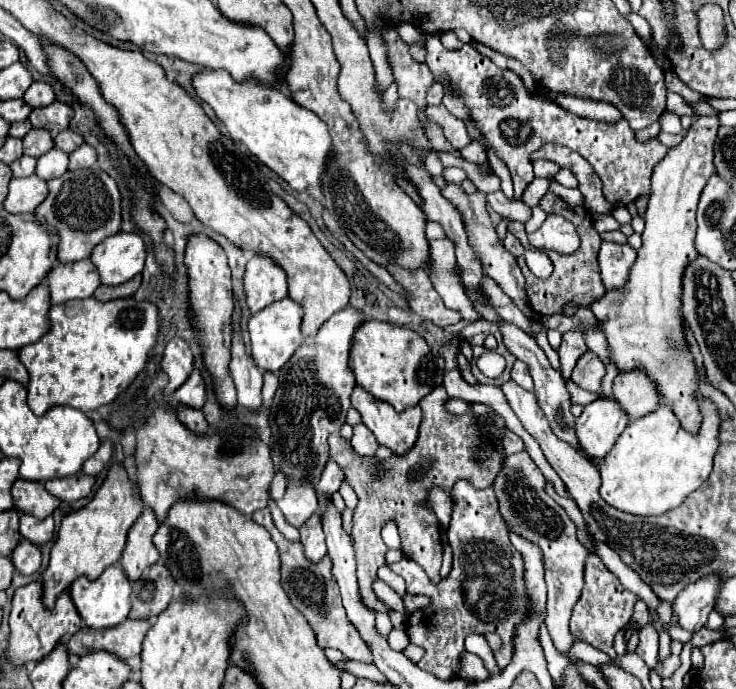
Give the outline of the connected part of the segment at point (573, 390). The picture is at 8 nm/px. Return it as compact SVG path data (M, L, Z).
M572 379L566 381L566 387L570 391L570 397L572 397L572 403L580 403L580 405L588 405L590 401L594 401L598 397L598 393L592 393L592 391L586 391L582 387L578 387Z

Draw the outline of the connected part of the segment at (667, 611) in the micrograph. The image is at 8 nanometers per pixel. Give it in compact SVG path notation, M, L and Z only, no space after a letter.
M661 602L656 609L656 617L652 618L653 627L659 631L664 623L670 622L672 618L672 602Z

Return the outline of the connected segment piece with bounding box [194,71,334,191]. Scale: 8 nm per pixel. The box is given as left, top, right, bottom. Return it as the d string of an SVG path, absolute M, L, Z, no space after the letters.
M202 71L194 77L194 89L206 101L220 121L224 121L232 139L242 141L248 151L280 175L294 191L322 187L328 159L334 155L328 127L312 111L298 105L290 93L266 87L254 81L238 85L228 71Z

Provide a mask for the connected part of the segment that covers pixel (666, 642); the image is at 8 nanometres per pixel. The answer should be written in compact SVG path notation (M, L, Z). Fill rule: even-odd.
M662 629L660 631L660 661L666 661L672 653L670 653L670 643L672 643L672 639L670 639L670 633L666 631L666 629Z

